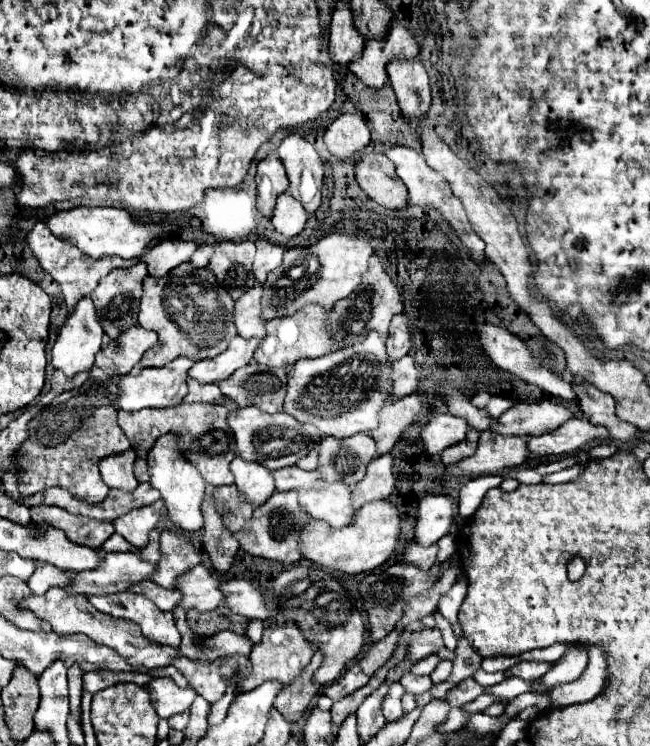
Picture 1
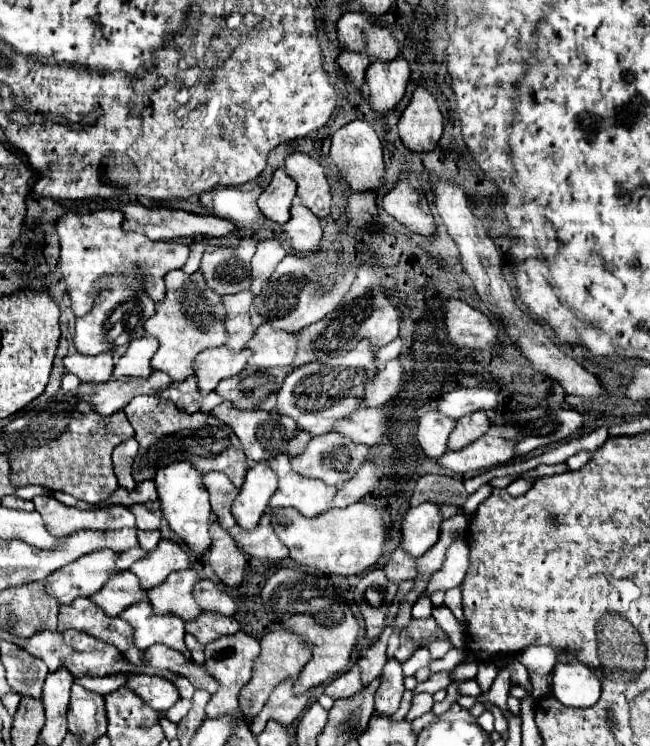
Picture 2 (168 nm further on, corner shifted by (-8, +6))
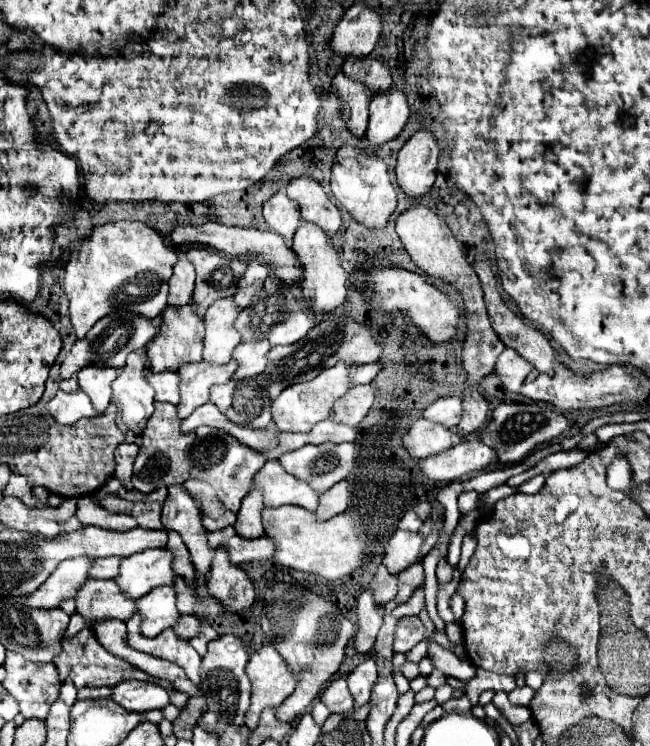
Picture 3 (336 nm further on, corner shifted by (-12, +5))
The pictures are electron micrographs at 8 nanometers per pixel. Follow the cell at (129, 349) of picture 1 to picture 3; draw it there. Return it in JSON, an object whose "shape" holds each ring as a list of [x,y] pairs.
{"shape":[[[132,352],[126,366],[120,370],[118,378],[112,384],[116,426],[120,426],[120,430],[134,432],[138,438],[154,412],[154,390],[144,378],[146,372],[148,370],[144,370],[142,354]]]}

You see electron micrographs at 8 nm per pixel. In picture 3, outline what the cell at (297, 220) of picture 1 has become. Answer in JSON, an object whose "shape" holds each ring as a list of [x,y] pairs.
{"shape":[[[302,222],[294,234],[292,248],[304,266],[304,282],[302,282],[304,302],[312,310],[322,310],[324,314],[330,314],[338,306],[342,306],[346,302],[346,294],[348,294],[348,288],[346,288],[348,286],[348,274],[342,268],[338,254],[332,250],[330,240],[324,238],[324,234],[320,234],[320,228],[312,226],[312,222]]]}

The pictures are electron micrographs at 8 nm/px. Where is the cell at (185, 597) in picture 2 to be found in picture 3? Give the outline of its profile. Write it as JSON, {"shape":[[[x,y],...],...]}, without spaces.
{"shape":[[[162,586],[136,600],[136,612],[140,614],[140,634],[146,638],[156,638],[162,630],[176,624],[180,616],[176,610],[176,596],[172,586]]]}

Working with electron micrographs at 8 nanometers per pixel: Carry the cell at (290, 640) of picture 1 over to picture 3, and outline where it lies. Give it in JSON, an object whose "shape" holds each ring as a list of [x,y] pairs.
{"shape":[[[264,644],[258,652],[250,656],[246,674],[252,682],[252,698],[246,712],[246,726],[254,730],[264,708],[278,708],[292,694],[294,676],[288,666],[284,666],[284,660],[272,644]]]}

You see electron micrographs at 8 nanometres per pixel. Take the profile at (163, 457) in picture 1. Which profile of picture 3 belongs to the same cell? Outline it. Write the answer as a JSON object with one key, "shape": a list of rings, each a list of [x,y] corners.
{"shape":[[[172,486],[162,504],[162,524],[166,530],[176,530],[190,550],[192,564],[200,574],[208,574],[214,550],[208,546],[206,530],[200,520],[200,508],[182,486]]]}

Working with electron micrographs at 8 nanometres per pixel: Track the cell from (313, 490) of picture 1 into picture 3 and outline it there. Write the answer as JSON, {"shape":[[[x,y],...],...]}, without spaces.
{"shape":[[[268,460],[260,472],[254,476],[254,486],[264,496],[264,506],[278,508],[286,504],[294,504],[306,510],[316,510],[318,494],[308,486],[308,482],[300,482],[286,474],[278,460]]]}

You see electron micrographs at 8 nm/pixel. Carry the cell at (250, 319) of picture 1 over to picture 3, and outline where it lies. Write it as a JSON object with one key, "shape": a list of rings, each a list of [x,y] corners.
{"shape":[[[222,298],[214,302],[204,314],[206,338],[202,360],[210,364],[228,364],[232,350],[240,344],[240,334],[234,328],[238,308],[232,304],[232,298]]]}

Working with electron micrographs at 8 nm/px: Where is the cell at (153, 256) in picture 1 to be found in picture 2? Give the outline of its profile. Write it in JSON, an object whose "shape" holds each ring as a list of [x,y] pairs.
{"shape":[[[112,209],[76,213],[68,211],[56,221],[56,233],[60,239],[60,265],[66,281],[68,295],[72,299],[72,311],[76,317],[82,317],[92,307],[96,291],[100,287],[100,277],[108,273],[118,273],[128,265],[144,265],[148,269],[148,293],[152,293],[154,301],[164,299],[164,275],[172,269],[180,269],[188,255],[190,247],[184,243],[156,243],[140,233],[124,233],[122,231],[122,213]]]}

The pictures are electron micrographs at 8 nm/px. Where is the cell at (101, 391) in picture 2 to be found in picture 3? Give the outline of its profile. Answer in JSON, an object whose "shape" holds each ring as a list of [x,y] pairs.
{"shape":[[[58,392],[46,404],[46,408],[48,408],[48,414],[62,426],[70,426],[70,424],[78,422],[80,418],[96,416],[94,406],[90,404],[90,398],[84,392],[76,392],[76,394]]]}

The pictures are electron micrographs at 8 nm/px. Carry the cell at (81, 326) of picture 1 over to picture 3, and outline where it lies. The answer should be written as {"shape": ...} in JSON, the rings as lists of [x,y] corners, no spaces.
{"shape":[[[88,366],[80,370],[78,374],[78,384],[80,388],[90,396],[92,406],[102,414],[110,408],[112,400],[112,382],[116,380],[116,370],[114,368],[94,368]]]}

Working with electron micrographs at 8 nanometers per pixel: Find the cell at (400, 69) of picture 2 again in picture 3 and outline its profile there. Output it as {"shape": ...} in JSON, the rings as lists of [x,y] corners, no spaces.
{"shape":[[[390,90],[388,94],[376,94],[370,102],[370,120],[366,138],[370,146],[386,144],[402,132],[410,116],[410,108],[406,96],[398,90]]]}

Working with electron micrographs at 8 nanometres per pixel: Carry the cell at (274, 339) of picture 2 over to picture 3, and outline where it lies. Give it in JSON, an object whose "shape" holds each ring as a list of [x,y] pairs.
{"shape":[[[256,340],[256,342],[242,342],[242,344],[238,344],[234,354],[232,354],[232,358],[238,362],[238,368],[232,374],[232,380],[252,378],[252,376],[264,372],[266,354],[268,352],[270,352],[268,340]]]}

